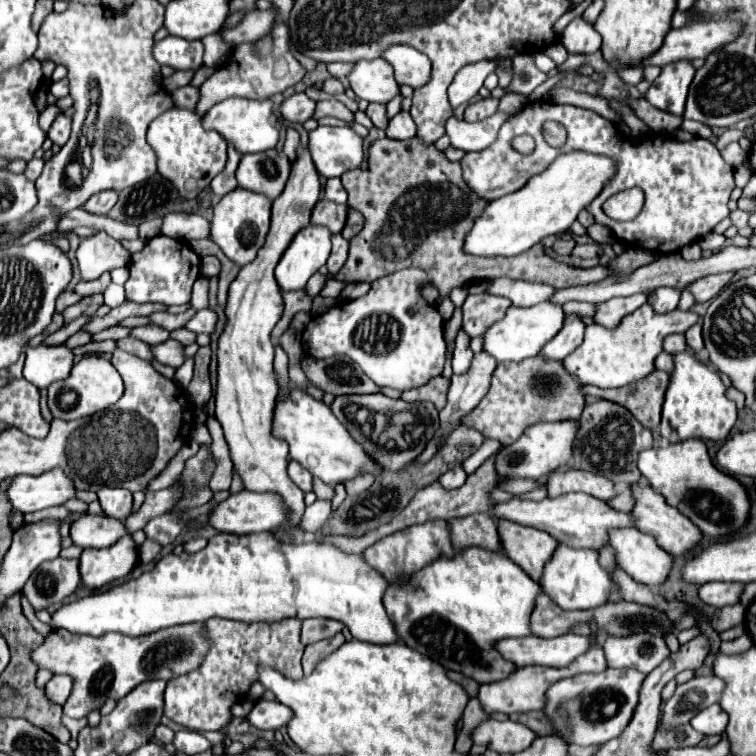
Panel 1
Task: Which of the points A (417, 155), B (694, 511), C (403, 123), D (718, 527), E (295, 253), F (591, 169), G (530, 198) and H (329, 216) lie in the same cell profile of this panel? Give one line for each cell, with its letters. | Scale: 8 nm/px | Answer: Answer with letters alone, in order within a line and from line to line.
A
B D
C
E
F G
H

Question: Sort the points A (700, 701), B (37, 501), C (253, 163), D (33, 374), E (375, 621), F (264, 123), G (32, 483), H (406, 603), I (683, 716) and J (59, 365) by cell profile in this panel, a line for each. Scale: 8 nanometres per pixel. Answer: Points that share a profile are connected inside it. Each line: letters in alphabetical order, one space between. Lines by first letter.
A I
B G
C
D J
E
F
H

